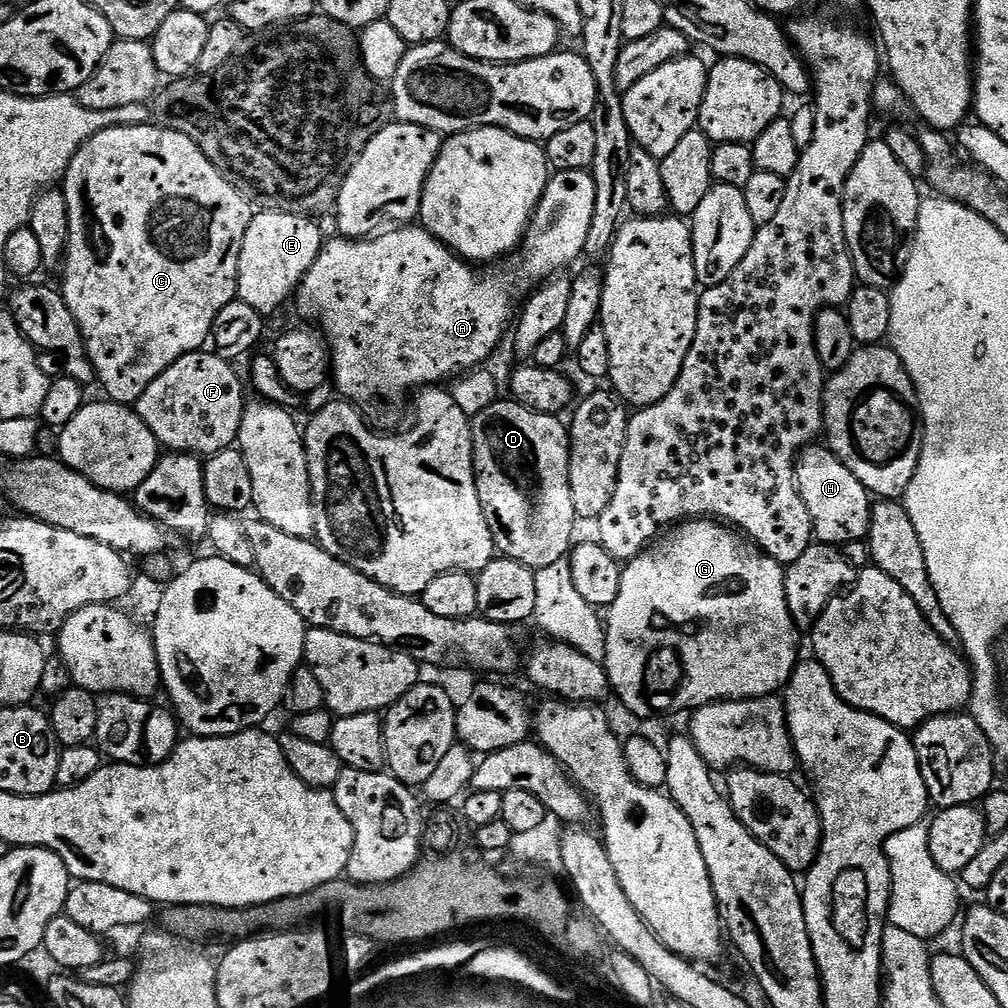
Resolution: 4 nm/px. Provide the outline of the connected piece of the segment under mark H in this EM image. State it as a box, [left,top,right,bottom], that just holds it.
[796,443,873,546]

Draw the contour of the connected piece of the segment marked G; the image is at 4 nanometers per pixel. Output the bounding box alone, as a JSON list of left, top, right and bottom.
[604,518,798,720]

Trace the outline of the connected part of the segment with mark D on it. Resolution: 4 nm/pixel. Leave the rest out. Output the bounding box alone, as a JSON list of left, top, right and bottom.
[471,399,578,570]

